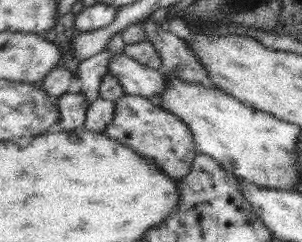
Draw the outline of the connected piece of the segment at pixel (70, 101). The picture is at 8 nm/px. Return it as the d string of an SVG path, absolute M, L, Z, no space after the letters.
M71 91L56 98L60 120L57 122L63 130L77 131L82 128L90 102L82 92Z

